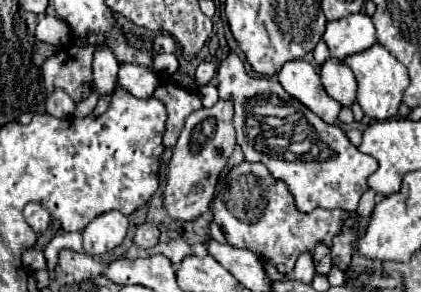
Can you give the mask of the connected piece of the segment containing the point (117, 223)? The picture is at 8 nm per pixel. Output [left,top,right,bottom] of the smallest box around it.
[83,211,129,255]

